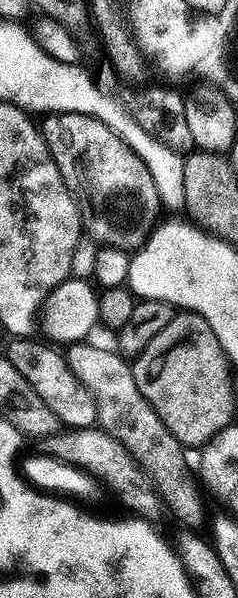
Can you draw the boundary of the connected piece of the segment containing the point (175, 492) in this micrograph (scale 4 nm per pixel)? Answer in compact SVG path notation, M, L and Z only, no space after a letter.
M69 344L66 356L74 375L78 375L81 383L92 393L99 427L122 443L137 465L147 473L167 512L172 512L181 521L181 526L192 531L199 530L199 525L204 521L205 494L193 470L192 473L188 470L188 461L184 458L185 446L174 439L174 435L170 435L166 423L158 419L154 407L150 407L142 391L138 391L131 364L115 348L103 349L100 345L88 344Z

